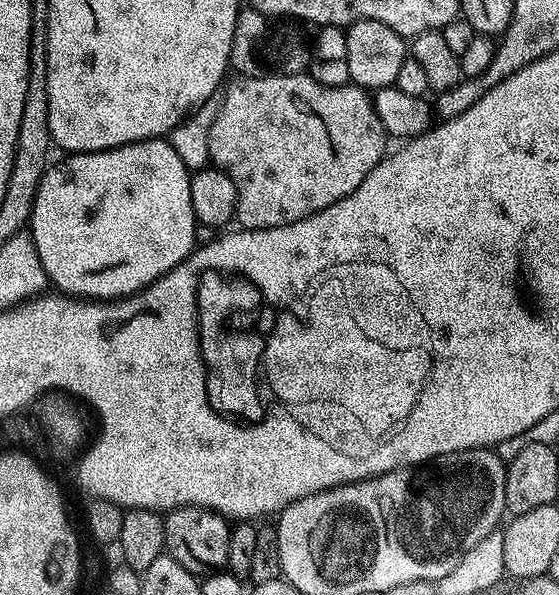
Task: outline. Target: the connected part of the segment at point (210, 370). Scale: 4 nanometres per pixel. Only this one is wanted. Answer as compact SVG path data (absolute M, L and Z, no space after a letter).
M206 270L199 278L196 306L199 350L207 370L206 398L216 412L233 410L243 412L249 418L257 418L261 414L253 388L253 370L259 354L259 340L247 334L237 334L228 328L229 315L233 310L245 308L250 298L258 298L260 294L260 290L249 279L228 271Z

